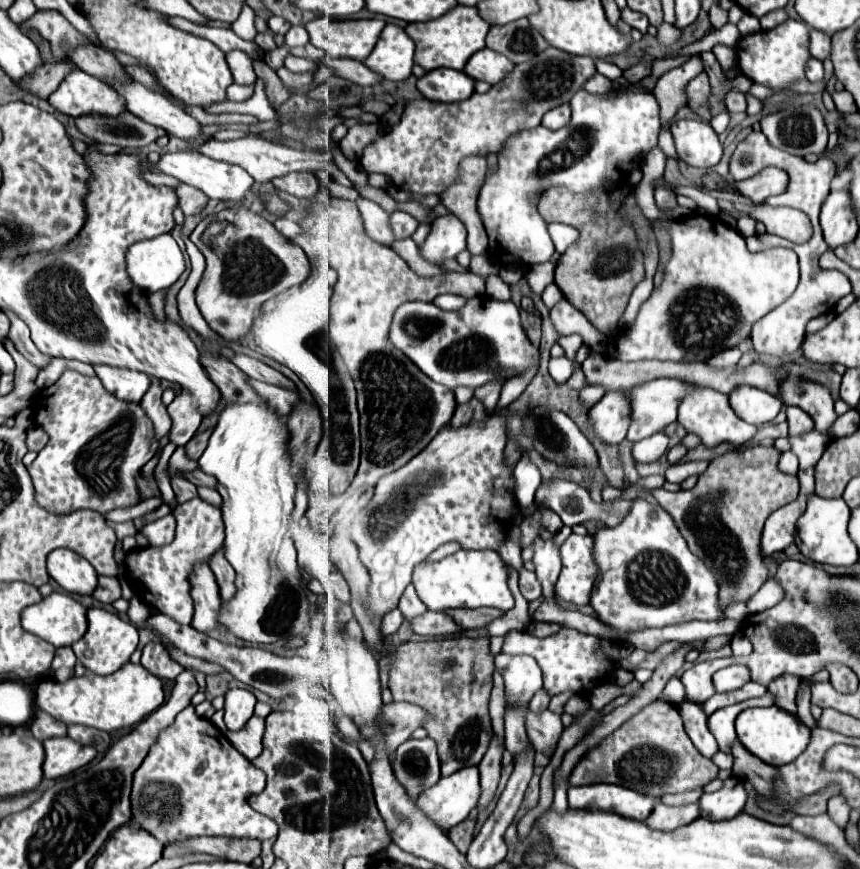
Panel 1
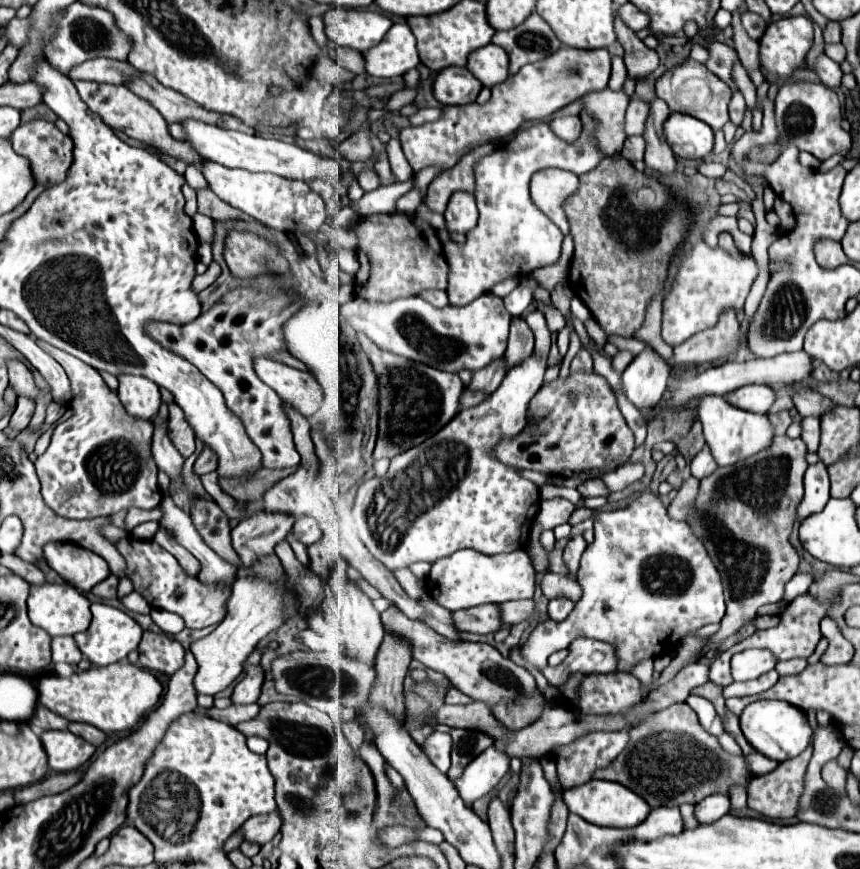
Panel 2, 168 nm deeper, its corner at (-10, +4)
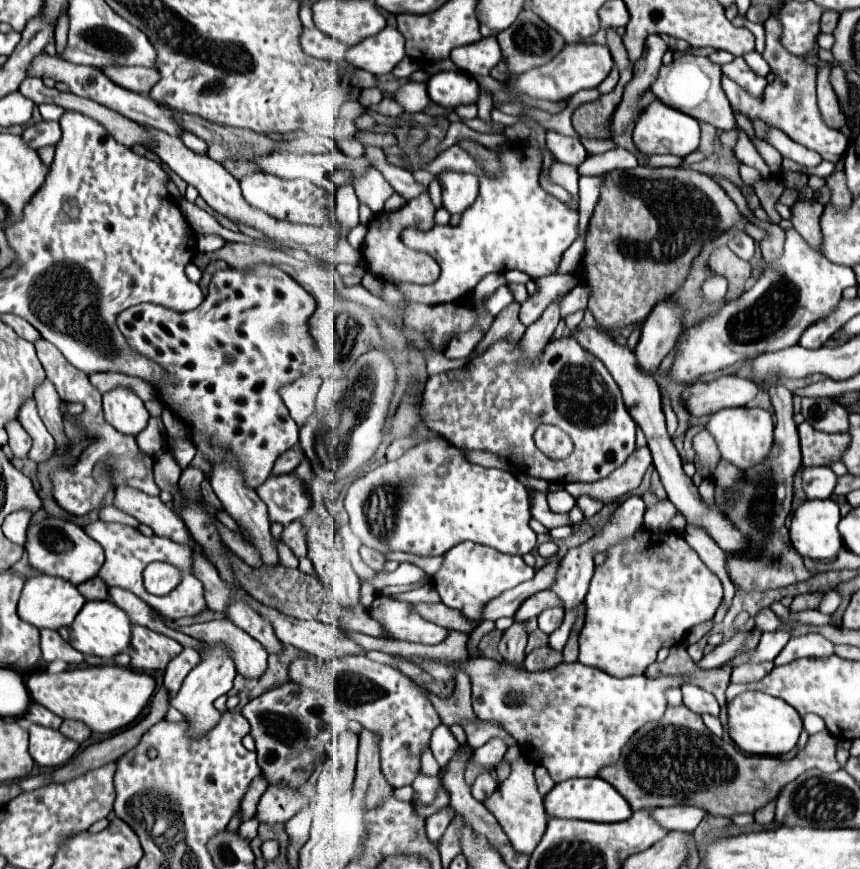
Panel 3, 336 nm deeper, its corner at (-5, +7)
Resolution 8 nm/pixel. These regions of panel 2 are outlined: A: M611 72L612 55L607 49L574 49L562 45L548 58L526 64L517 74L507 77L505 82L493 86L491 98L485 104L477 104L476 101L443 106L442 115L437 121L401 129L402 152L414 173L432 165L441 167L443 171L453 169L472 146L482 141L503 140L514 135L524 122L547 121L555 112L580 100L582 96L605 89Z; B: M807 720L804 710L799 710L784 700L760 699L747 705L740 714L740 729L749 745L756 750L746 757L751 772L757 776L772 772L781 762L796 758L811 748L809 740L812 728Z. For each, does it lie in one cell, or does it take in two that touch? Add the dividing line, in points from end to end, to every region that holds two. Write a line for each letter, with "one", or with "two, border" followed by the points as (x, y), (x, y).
A: one
B: two, border (755, 751), (767, 756), (779, 763)

